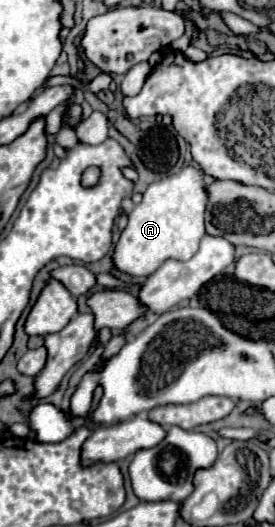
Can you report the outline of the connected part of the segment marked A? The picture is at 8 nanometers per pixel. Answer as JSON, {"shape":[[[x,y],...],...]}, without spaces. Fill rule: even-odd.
{"shape":[[[182,168],[180,174],[154,182],[142,194],[140,204],[128,216],[128,224],[122,230],[112,264],[116,270],[146,278],[152,274],[164,260],[190,260],[198,252],[198,242],[204,232],[204,212],[206,212],[206,192],[202,182],[202,172],[198,168]]]}

